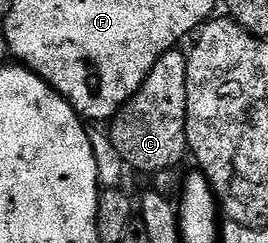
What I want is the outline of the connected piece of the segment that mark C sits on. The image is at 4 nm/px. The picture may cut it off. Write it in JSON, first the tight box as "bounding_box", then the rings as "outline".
{"bounding_box":[110,50,188,172],"outline":[[[173,50],[162,54],[150,70],[146,82],[142,82],[140,89],[123,104],[119,112],[110,121],[110,135],[114,142],[114,150],[124,160],[129,169],[137,168],[140,172],[164,172],[167,168],[172,168],[188,152],[186,142],[186,74],[188,73],[187,55],[180,50]]]}

